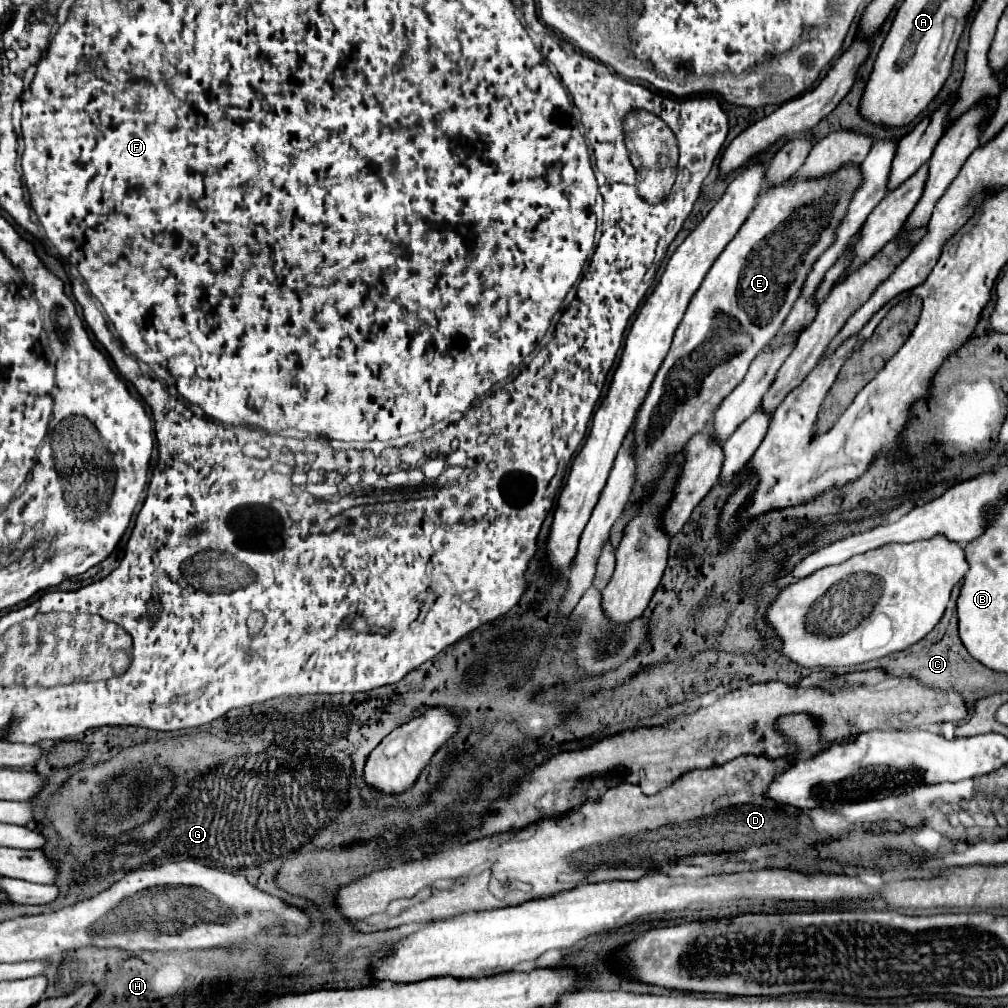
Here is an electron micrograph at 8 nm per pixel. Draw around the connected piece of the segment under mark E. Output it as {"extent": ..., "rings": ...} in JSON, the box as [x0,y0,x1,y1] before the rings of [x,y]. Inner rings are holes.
{"extent":[634,163,862,503],"rings":[[[848,163],[848,165],[842,165],[838,171],[828,173],[828,175],[824,175],[824,177],[794,179],[794,175],[792,175],[792,177],[784,179],[782,183],[778,183],[778,185],[774,185],[774,187],[762,191],[762,195],[758,197],[758,203],[756,203],[754,211],[750,213],[750,217],[746,219],[746,223],[740,227],[738,235],[736,235],[736,237],[726,245],[726,251],[724,251],[724,253],[714,261],[714,267],[708,271],[708,275],[706,275],[706,279],[702,281],[700,289],[698,289],[696,295],[692,297],[692,301],[690,301],[690,305],[688,305],[688,311],[686,311],[682,323],[678,325],[678,329],[676,329],[676,333],[674,333],[672,347],[670,347],[670,351],[668,351],[668,355],[666,355],[662,367],[658,369],[658,373],[656,373],[656,377],[654,377],[654,381],[652,381],[652,387],[650,387],[650,391],[648,391],[648,395],[646,395],[646,399],[644,399],[644,403],[642,403],[642,407],[640,407],[640,415],[636,417],[638,485],[634,485],[634,497],[636,497],[634,501],[640,503],[640,499],[642,499],[646,493],[650,493],[650,487],[652,487],[652,483],[658,479],[658,475],[662,473],[662,467],[666,467],[668,457],[670,457],[674,451],[680,451],[682,445],[686,445],[686,441],[688,441],[692,435],[696,435],[698,431],[702,431],[702,427],[706,427],[706,423],[710,423],[714,405],[718,405],[726,395],[730,395],[730,393],[738,387],[738,383],[744,379],[744,375],[746,375],[746,371],[748,371],[752,359],[754,359],[754,357],[756,357],[756,355],[758,355],[758,353],[760,353],[760,351],[762,351],[762,349],[772,341],[772,337],[780,331],[780,327],[782,327],[782,323],[786,321],[790,309],[794,307],[796,299],[800,297],[802,285],[804,285],[808,273],[812,271],[814,263],[816,263],[818,257],[820,257],[820,255],[822,255],[822,253],[824,253],[824,251],[826,251],[826,249],[836,241],[836,231],[838,231],[840,223],[844,221],[846,211],[848,211],[848,205],[850,205],[850,199],[854,197],[854,193],[858,191],[860,185],[862,185],[862,171],[860,171],[860,165],[856,165],[856,163]]]}

